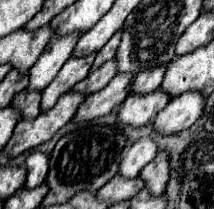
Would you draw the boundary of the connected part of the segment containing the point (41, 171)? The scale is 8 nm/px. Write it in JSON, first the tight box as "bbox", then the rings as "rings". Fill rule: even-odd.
{"bbox":[24,152,48,190],"rings":[[[32,152],[28,158],[26,158],[26,184],[24,188],[26,190],[32,190],[36,186],[40,186],[48,174],[48,158],[42,154],[42,152]]]}

